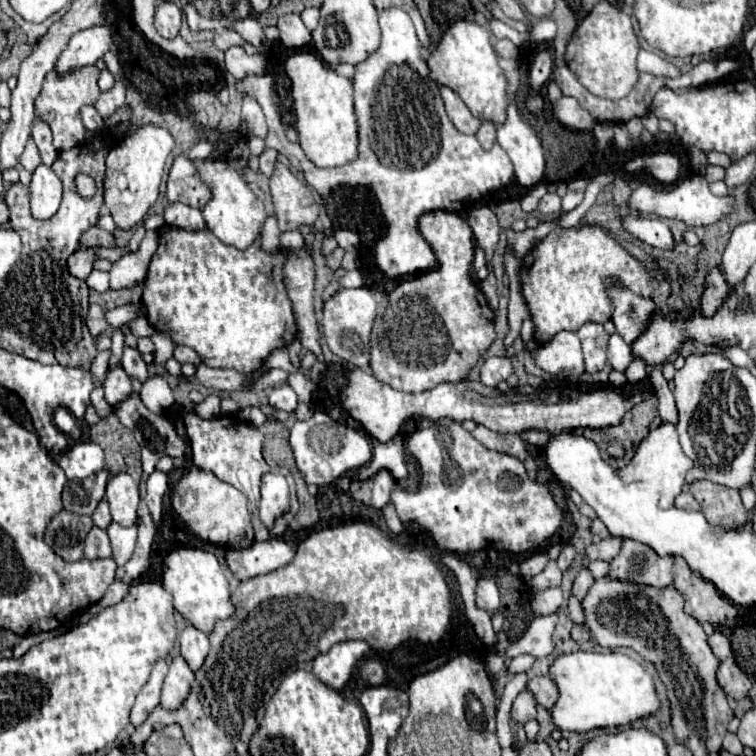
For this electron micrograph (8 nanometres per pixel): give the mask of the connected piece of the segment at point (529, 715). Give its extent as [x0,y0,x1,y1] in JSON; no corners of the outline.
[510,691,536,725]

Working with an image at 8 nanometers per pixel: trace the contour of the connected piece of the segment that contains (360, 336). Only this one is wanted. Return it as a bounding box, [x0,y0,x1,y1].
[324,289,376,369]

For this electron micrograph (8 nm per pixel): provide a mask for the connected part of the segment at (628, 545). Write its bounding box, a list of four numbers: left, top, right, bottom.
[608,539,672,589]

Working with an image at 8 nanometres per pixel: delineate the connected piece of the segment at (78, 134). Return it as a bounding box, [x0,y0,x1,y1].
[36,65,100,151]

